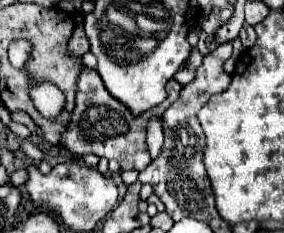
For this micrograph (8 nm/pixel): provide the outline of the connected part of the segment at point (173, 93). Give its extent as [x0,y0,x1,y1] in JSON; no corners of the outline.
[60,68,180,168]

